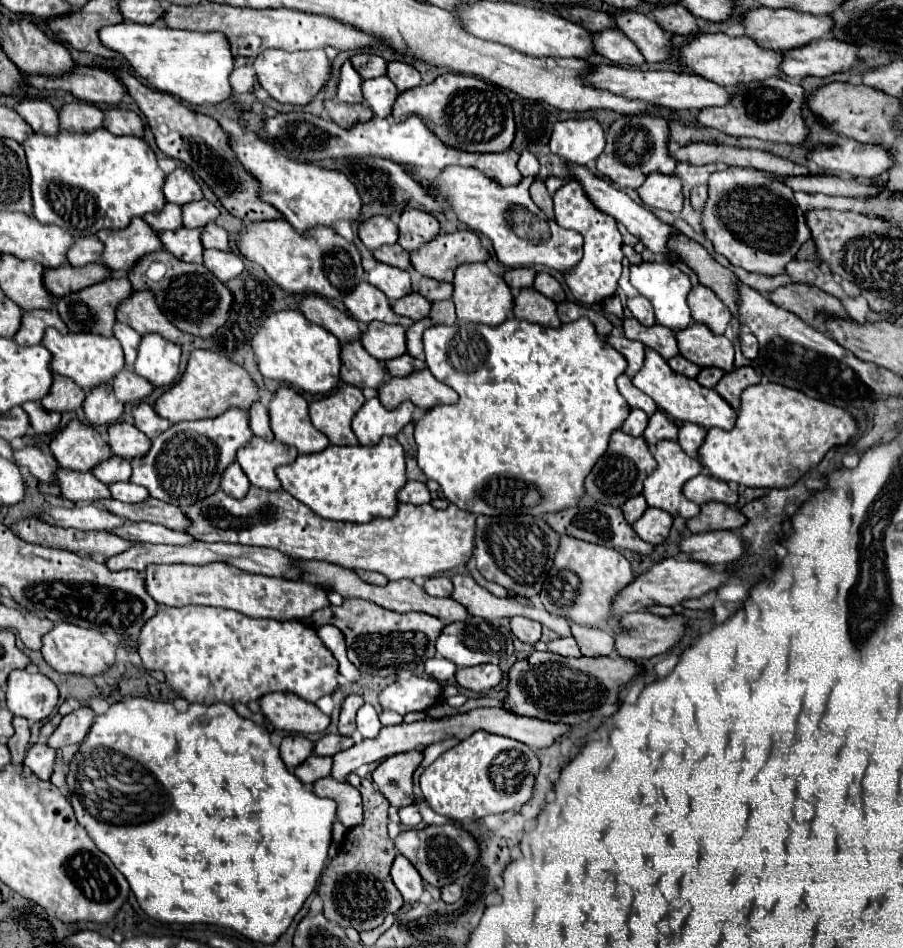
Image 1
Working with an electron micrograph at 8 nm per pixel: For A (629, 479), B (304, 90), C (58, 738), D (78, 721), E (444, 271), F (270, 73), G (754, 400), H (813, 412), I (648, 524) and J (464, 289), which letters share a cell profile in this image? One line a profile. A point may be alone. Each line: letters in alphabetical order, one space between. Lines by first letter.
A
B F
C D
E
G H
I
J

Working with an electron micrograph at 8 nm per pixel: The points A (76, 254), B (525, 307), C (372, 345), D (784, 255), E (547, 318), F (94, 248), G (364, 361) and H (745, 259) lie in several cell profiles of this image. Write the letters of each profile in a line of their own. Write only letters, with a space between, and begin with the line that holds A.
A F
B E
C
D H
G

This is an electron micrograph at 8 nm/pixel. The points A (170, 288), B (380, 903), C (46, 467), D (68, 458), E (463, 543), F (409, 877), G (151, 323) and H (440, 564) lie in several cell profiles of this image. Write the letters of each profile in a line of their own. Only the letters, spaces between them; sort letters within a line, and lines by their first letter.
A
B
C
D
E H
F
G

